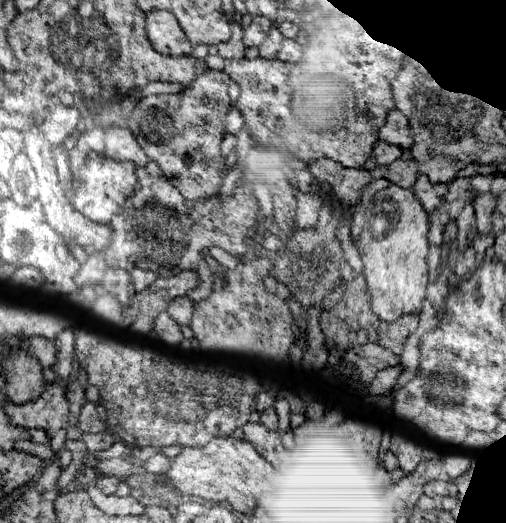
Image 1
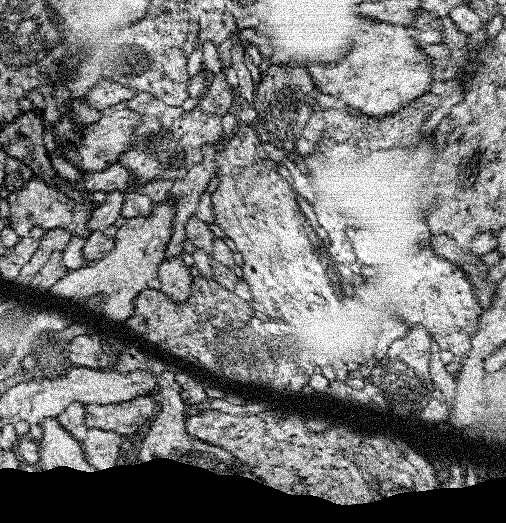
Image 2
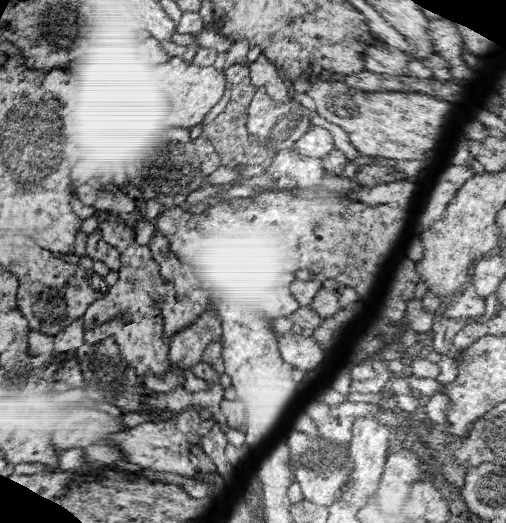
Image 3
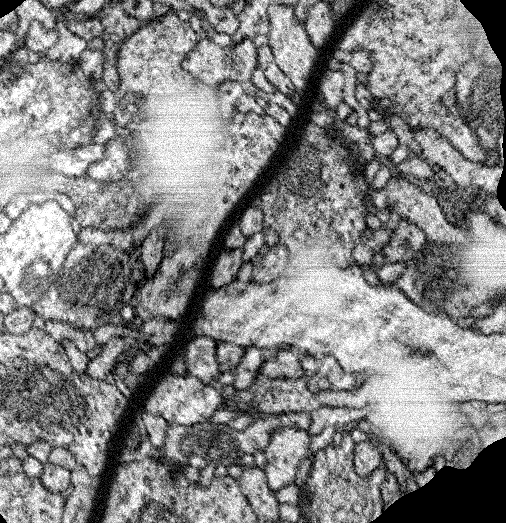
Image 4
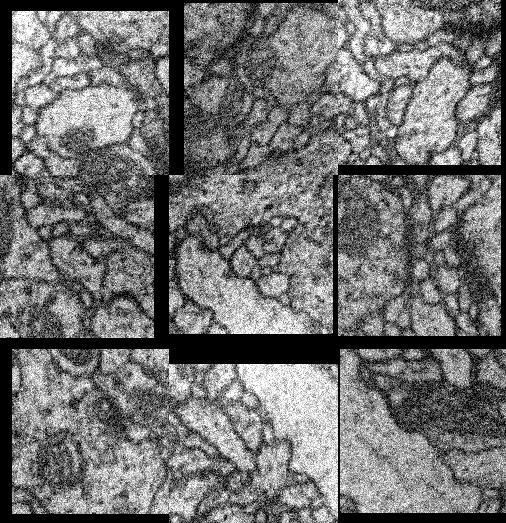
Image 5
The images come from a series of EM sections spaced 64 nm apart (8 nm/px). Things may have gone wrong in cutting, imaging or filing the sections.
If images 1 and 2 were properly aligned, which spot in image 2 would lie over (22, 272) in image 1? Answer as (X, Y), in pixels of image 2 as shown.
(43, 241)

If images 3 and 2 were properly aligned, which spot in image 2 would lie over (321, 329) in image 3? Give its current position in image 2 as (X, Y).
(205, 282)

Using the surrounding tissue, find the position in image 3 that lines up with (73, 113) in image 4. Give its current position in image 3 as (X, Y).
(303, 46)

